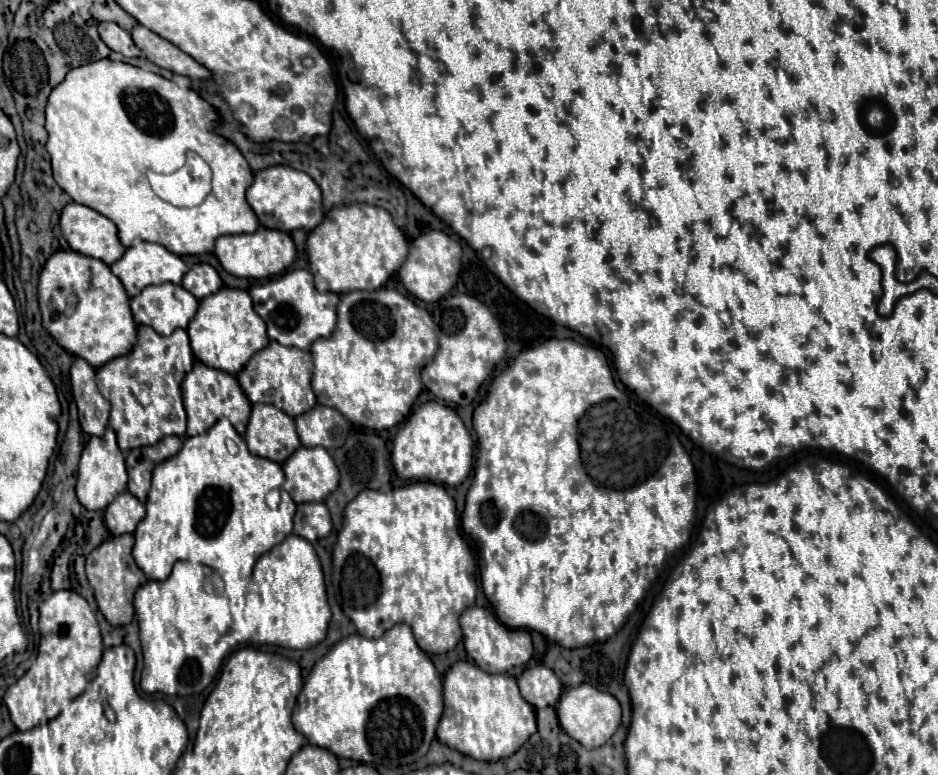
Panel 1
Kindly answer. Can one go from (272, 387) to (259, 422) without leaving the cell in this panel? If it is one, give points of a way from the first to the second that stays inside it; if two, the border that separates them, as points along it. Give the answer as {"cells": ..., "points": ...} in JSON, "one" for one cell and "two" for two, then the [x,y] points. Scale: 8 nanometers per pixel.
{"cells":"two","points":[[253,405],[257,405],[260,403],[270,404],[280,409],[280,411],[284,411],[286,415],[295,418]]}

